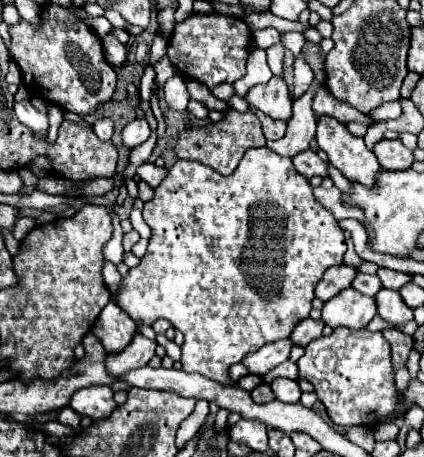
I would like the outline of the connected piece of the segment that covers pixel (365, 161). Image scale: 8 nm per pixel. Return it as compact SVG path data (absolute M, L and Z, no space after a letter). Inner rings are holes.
M319 115L317 143L329 155L329 163L335 165L349 181L359 181L365 187L375 183L375 175L381 167L373 151L367 151L363 139L351 135L343 123L329 115Z

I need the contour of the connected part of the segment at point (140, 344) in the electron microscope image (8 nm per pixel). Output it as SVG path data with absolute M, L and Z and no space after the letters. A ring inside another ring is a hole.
M135 335L123 351L105 355L107 373L113 377L123 377L131 369L145 367L149 363L149 359L155 355L155 347L157 347L155 341L149 341L143 335Z

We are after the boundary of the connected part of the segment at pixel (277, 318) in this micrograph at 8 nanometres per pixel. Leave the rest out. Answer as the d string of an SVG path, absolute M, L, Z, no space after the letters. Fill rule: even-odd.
M251 147L251 149L247 149L243 159L241 159L241 163L237 165L237 169L231 175L227 175L227 177L219 175L217 171L213 171L211 167L207 167L207 165L203 165L199 161L179 159L171 167L171 171L165 177L165 181L155 189L155 197L145 203L143 219L151 227L147 253L141 257L139 265L131 267L129 273L121 279L121 287L117 289L117 293L111 293L111 301L115 301L137 325L139 323L153 325L157 319L171 321L171 325L185 335L183 357L181 357L183 371L199 373L199 375L205 375L205 377L215 379L219 383L231 383L227 379L229 365L239 363L249 351L257 351L259 347L263 347L267 343L275 343L279 339L289 337L291 331L295 329L295 325L309 317L311 301L315 297L313 295L313 287L317 285L317 281L323 277L323 273L331 265L339 265L343 261L343 255L347 251L347 245L345 245L345 239L343 239L343 229L337 225L333 215L315 201L309 181L295 171L295 167L293 167L289 157L281 157L281 155L273 153L267 147Z

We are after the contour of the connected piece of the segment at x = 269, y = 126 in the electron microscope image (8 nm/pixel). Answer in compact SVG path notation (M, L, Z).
M255 111L255 115L259 117L261 125L263 125L263 135L267 139L281 139L285 135L285 129L287 129L287 123L285 121L279 121L279 119L271 119L267 115L263 115L261 111Z

